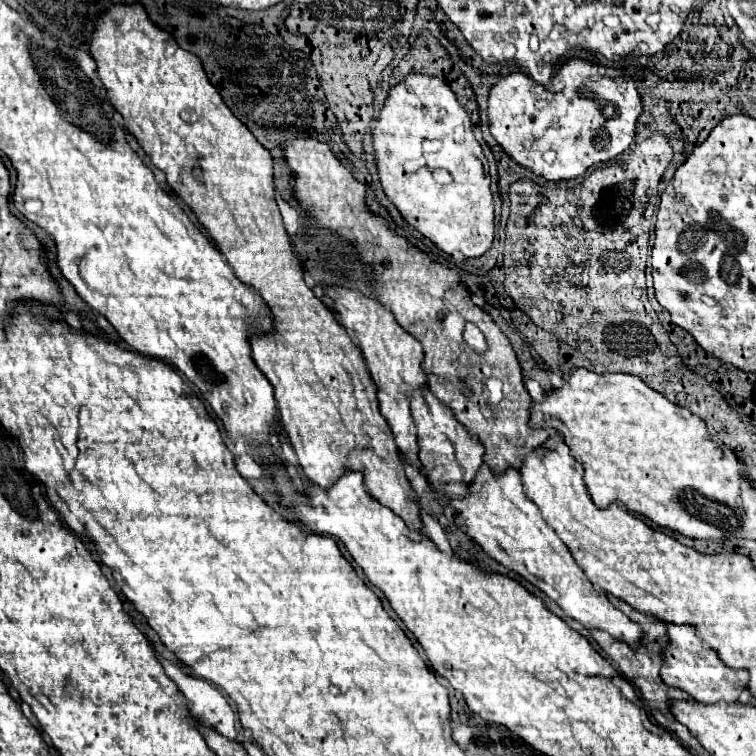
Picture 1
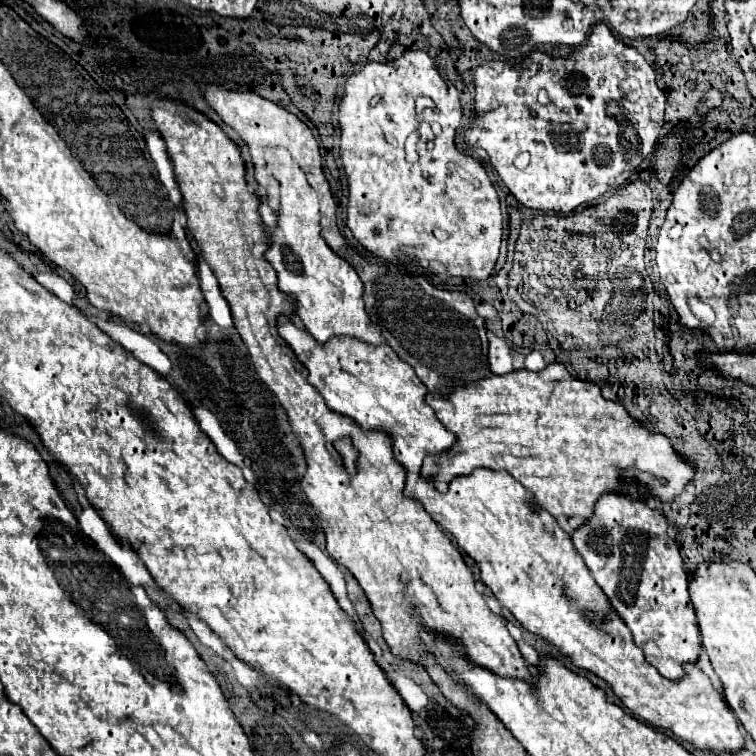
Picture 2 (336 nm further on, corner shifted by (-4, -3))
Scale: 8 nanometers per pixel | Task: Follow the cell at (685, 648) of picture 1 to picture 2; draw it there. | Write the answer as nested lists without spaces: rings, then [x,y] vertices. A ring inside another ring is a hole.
[[[603,494],[595,506],[595,516],[579,526],[571,540],[595,582],[631,630],[645,660],[669,680],[683,678],[683,666],[697,664],[701,656],[701,640],[683,560],[665,518],[629,496]]]

